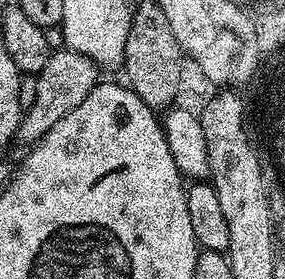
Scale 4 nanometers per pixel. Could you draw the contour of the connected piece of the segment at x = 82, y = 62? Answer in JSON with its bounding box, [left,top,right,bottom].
[16,48,100,148]

